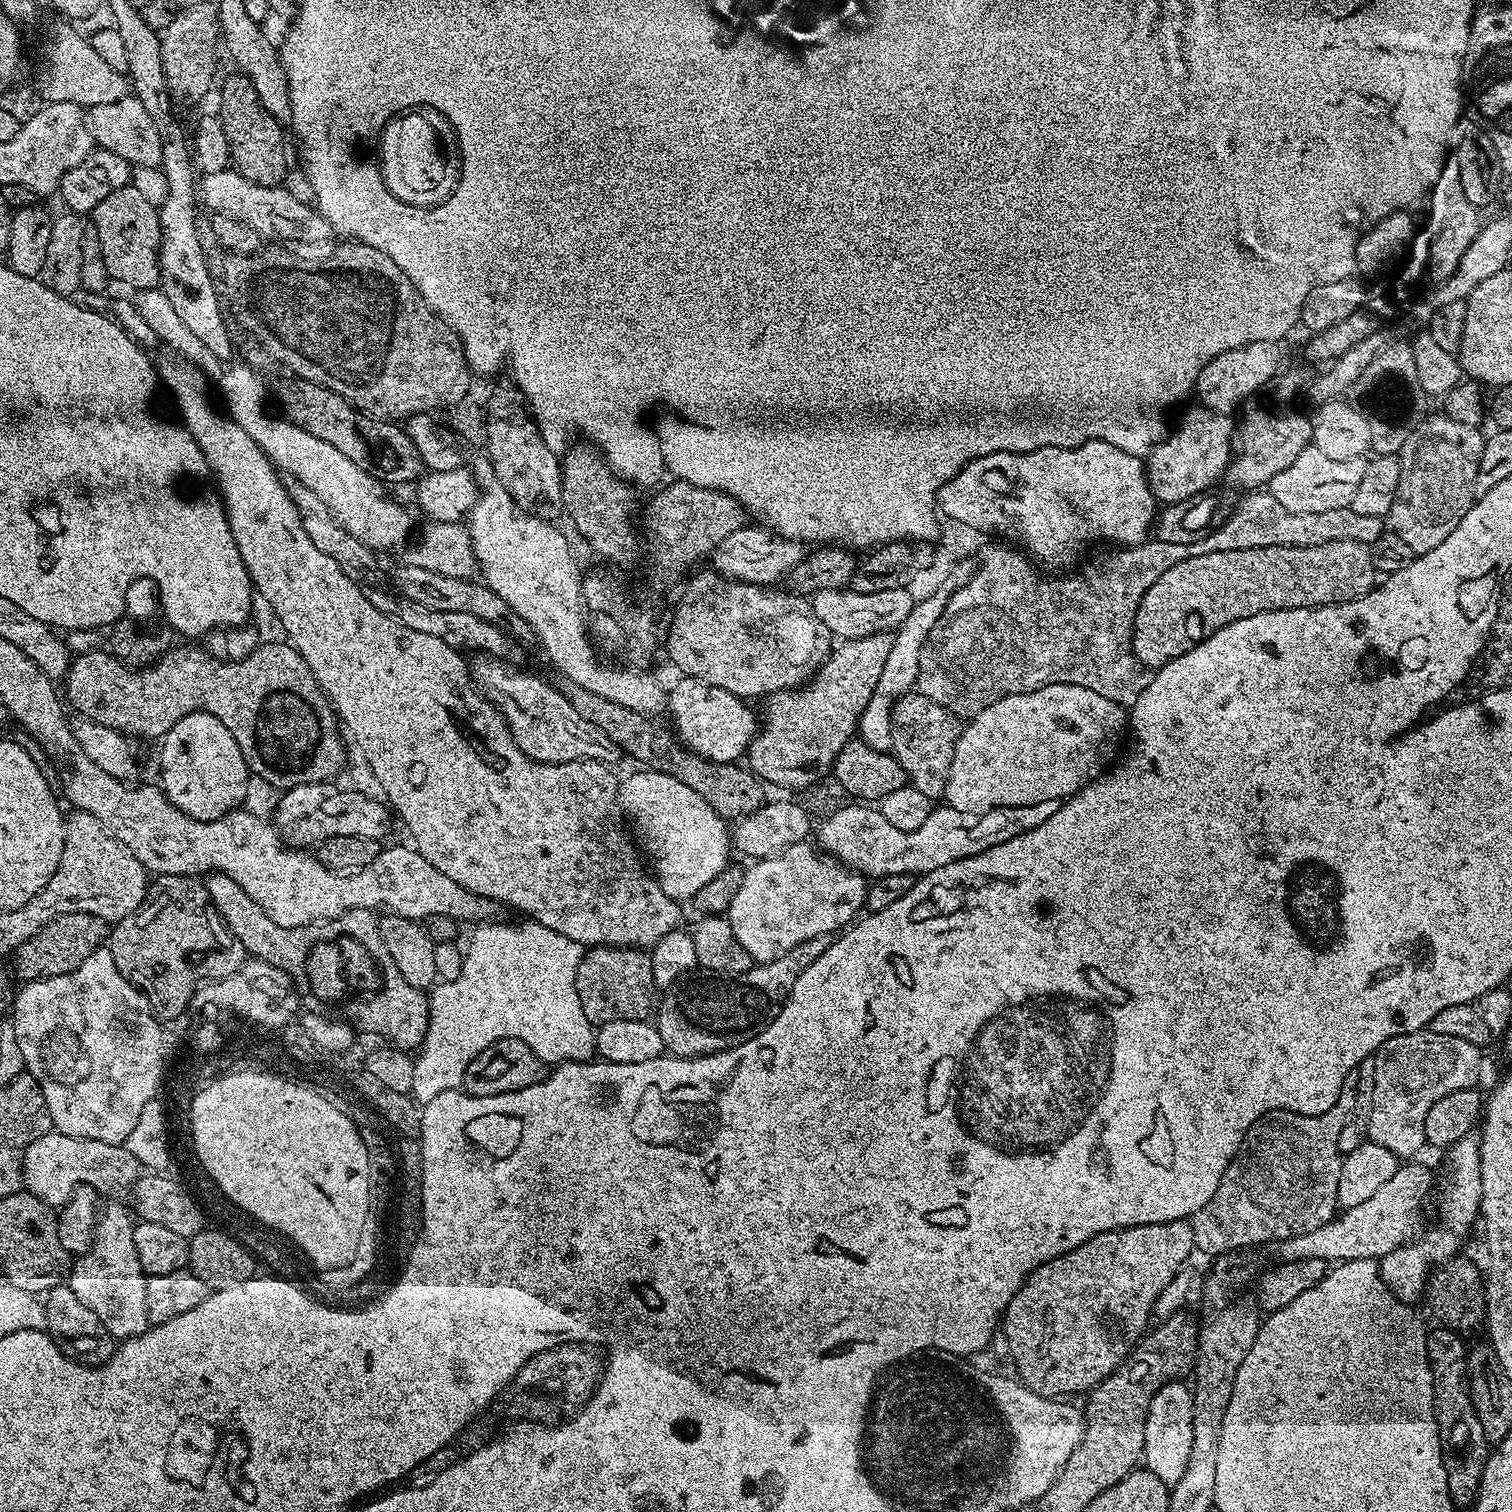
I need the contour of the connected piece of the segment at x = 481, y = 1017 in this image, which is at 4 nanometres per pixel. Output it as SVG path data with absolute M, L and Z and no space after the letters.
M492 922L482 923L480 932L476 933L472 950L468 954L467 964L462 965L462 974L458 974L458 978L453 980L437 983L431 989L428 1002L428 1032L425 1034L422 1045L414 1056L416 1062L414 1066L414 1086L410 1096L417 1105L426 1105L434 1098L438 1098L438 1094L459 1089L464 1083L466 1066L470 1066L470 1062L474 1062L474 1058L478 1058L478 1054L482 1054L482 1050L486 1050L486 1046L490 1046L502 1038L518 1038L522 1042L526 1042L526 1046L530 1046L530 1050L534 1050L534 1054L538 1054L538 1058L542 1058L552 1066L565 1062L582 1064L591 1061L596 1056L596 1028L586 1018L586 1014L582 1010L582 1002L578 998L578 990L576 989L576 971L578 970L578 962L584 957L585 945L574 942L570 938L566 938L562 934L558 934L554 930L535 922L520 922L524 924L490 923Z

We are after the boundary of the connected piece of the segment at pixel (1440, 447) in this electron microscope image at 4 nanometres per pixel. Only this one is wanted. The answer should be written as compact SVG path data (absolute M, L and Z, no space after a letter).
M1428 414L1419 422L1416 429L1409 431L1405 438L1405 444L1400 447L1398 459L1400 462L1400 477L1394 494L1394 502L1390 506L1386 517L1387 527L1414 554L1434 550L1441 542L1450 538L1454 526L1466 518L1474 503L1474 478L1478 478L1478 462L1482 458L1482 450L1486 439L1485 433L1480 433L1479 427L1463 424L1457 420L1451 420L1446 414L1432 416Z

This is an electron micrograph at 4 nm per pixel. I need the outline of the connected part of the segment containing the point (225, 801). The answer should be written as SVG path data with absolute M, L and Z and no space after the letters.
M209 712L186 714L162 738L160 768L164 773L158 779L166 798L178 810L195 820L218 820L239 809L248 792L250 773L248 763L234 742L234 734Z

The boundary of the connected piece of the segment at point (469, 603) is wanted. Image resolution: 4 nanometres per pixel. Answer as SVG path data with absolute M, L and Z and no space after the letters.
M401 562L393 572L391 570L390 584L407 603L430 606L432 612L450 610L462 614L474 614L476 618L482 618L486 622L498 626L518 642L536 640L536 632L530 626L530 622L526 622L526 618L522 618L522 614L514 614L514 610L510 610L510 606L506 606L506 602L502 602L502 598L498 598L498 594L494 594L494 590L490 590L488 585L483 582L477 582L475 579L450 578L446 574L438 574L434 570L426 570L422 566Z

